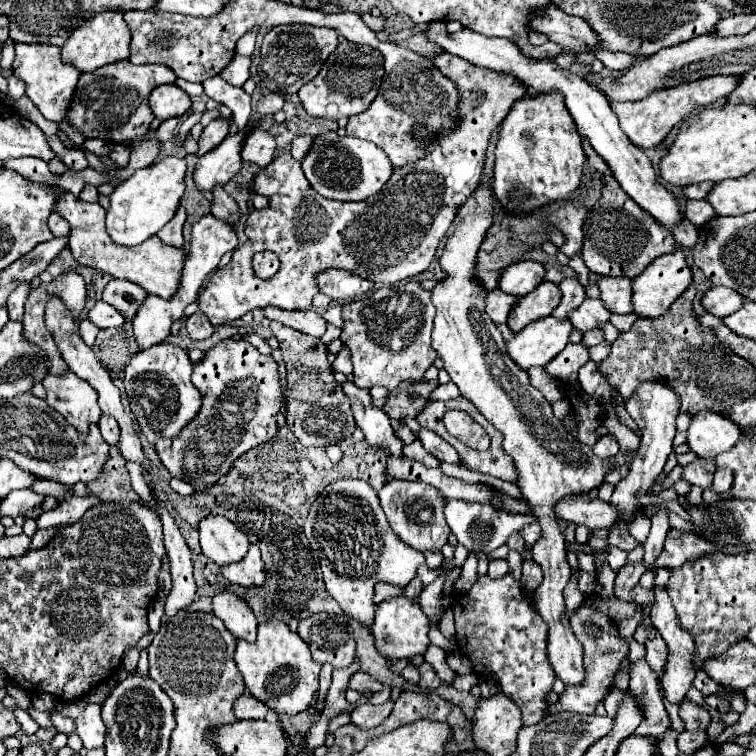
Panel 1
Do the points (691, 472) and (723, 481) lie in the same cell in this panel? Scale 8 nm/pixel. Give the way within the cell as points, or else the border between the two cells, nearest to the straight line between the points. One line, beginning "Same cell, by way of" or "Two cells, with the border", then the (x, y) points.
Two cells, with the border (711, 489), (717, 468)

